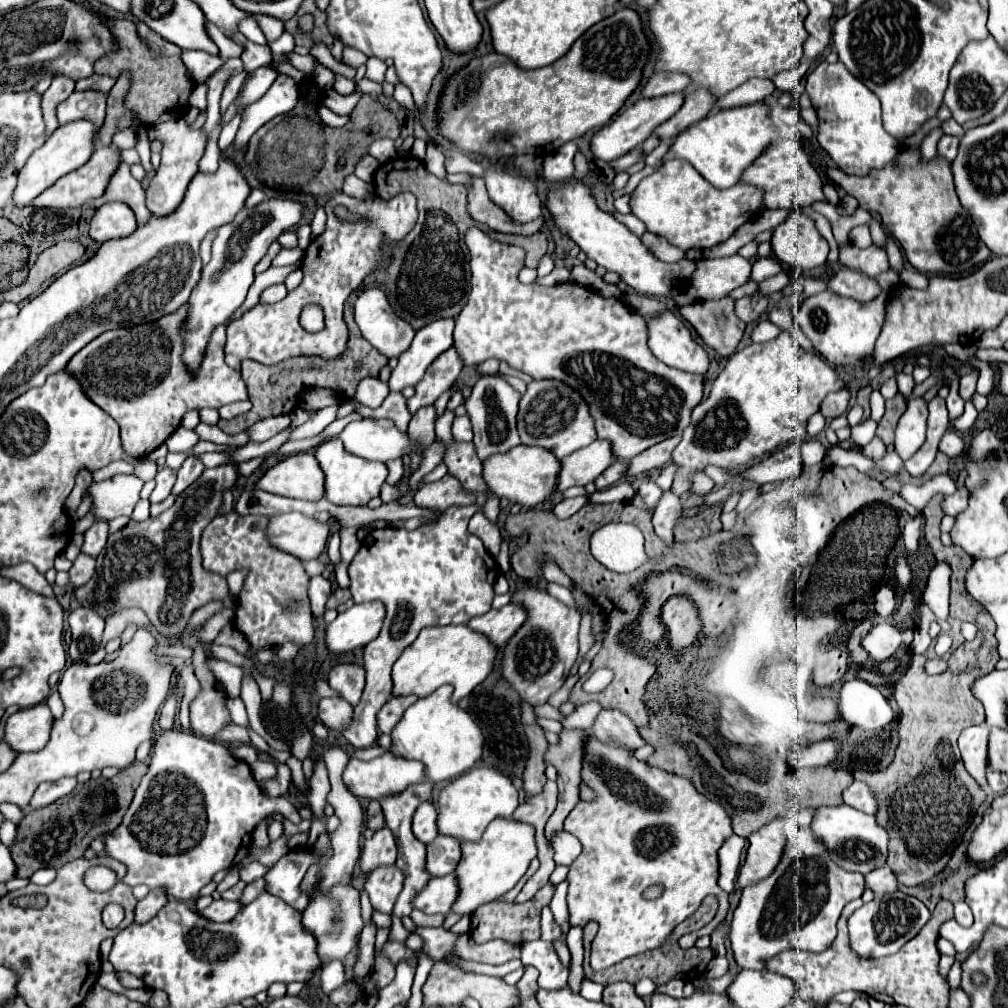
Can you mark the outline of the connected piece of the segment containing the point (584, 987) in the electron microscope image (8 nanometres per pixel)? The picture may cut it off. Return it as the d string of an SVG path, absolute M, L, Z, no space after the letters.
M585 978L581 982L581 994L583 994L583 998L589 998L589 1000L601 1000L603 986L601 984L595 984L595 982L591 982L591 980Z

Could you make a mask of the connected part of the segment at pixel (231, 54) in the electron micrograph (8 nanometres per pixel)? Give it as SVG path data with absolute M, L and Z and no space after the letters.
M207 22L207 30L209 30L209 36L213 38L213 42L219 46L219 55L222 59L228 60L241 56L244 48L239 44L235 44L233 40L229 40L215 24Z

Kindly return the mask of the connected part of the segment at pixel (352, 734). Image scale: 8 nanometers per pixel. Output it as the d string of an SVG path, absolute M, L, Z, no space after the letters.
M451 506L443 512L437 524L407 532L405 528L371 530L363 546L349 566L351 594L355 602L381 598L387 606L387 616L379 638L369 642L363 652L363 666L367 670L367 684L361 702L355 706L355 720L343 736L355 748L369 748L377 744L377 710L393 698L391 668L397 656L427 626L467 624L473 616L491 610L495 596L493 584L499 576L495 558L483 546L483 540L467 530L473 514L483 512L483 506Z

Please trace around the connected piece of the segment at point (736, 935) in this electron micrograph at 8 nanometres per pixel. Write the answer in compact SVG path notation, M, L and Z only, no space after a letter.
M813 808L805 810L801 828L789 836L775 872L759 884L743 888L729 928L729 942L741 968L761 970L769 958L789 948L823 952L837 936L835 926L845 904L859 898L865 890L865 878L833 864L829 850L813 836L809 828L813 814Z

